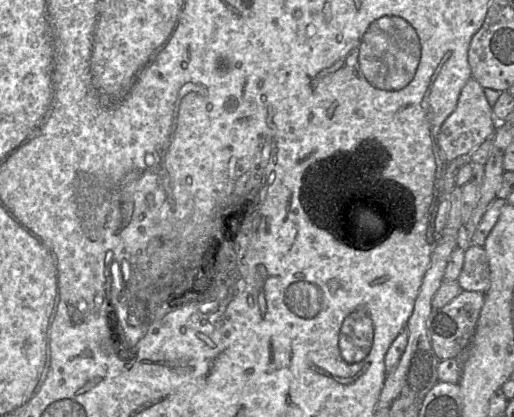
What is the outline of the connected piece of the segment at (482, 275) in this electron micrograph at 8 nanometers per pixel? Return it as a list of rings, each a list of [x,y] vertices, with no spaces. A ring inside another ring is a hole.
[[[470,244],[457,279],[462,290],[486,293],[490,287],[490,268],[484,247]]]

